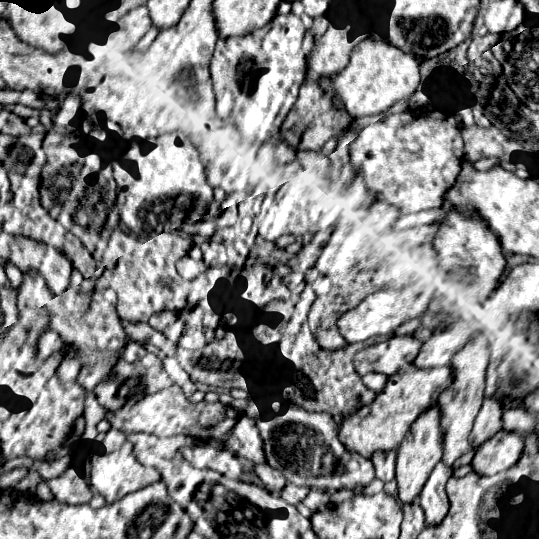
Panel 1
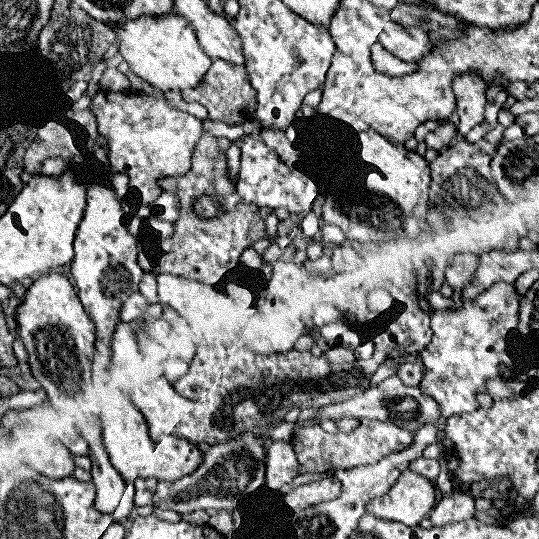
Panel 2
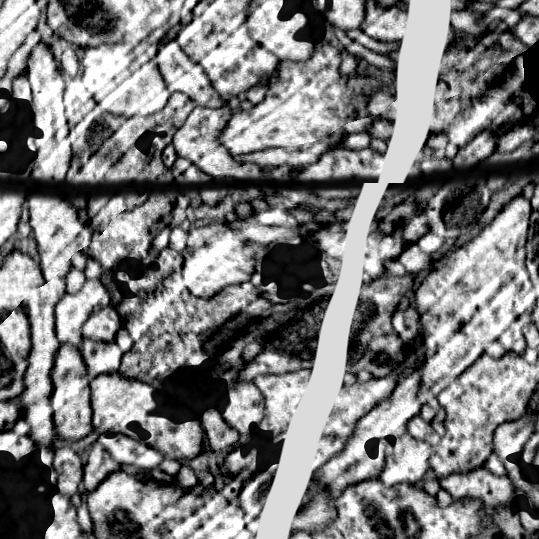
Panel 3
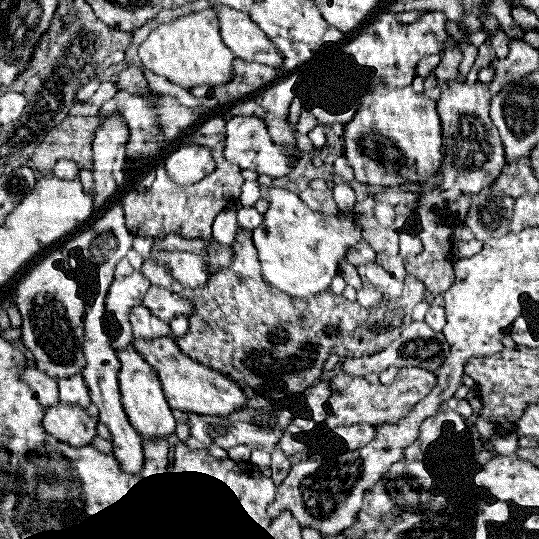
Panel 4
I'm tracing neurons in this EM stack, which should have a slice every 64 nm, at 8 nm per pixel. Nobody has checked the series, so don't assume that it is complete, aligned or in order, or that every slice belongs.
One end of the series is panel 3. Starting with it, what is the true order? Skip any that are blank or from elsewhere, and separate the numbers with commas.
3, 4, 2, 1

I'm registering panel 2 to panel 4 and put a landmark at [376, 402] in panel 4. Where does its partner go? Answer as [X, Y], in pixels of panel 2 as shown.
[341, 455]

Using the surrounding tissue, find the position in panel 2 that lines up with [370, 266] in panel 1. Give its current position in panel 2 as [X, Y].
[206, 250]

